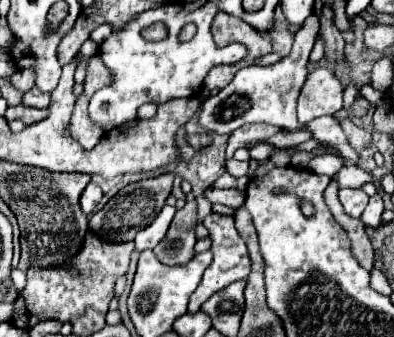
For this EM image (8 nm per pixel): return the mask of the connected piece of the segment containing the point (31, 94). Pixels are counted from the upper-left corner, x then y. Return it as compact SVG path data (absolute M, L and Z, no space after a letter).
M36 86L24 94L24 106L32 108L48 108L50 106L50 94L40 92Z

